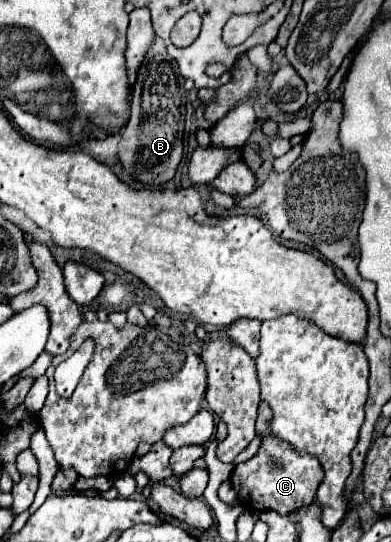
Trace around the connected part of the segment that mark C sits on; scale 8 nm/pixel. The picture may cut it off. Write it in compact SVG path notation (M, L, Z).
M260 403L256 433L262 435L262 447L252 459L234 467L230 483L232 483L234 491L238 493L240 505L246 511L272 509L280 515L288 515L288 513L294 513L296 509L312 503L312 499L318 491L318 485L324 479L324 471L322 471L320 461L316 461L316 457L306 455L306 453L298 453L286 441L273 437L268 427L271 419L270 405Z

